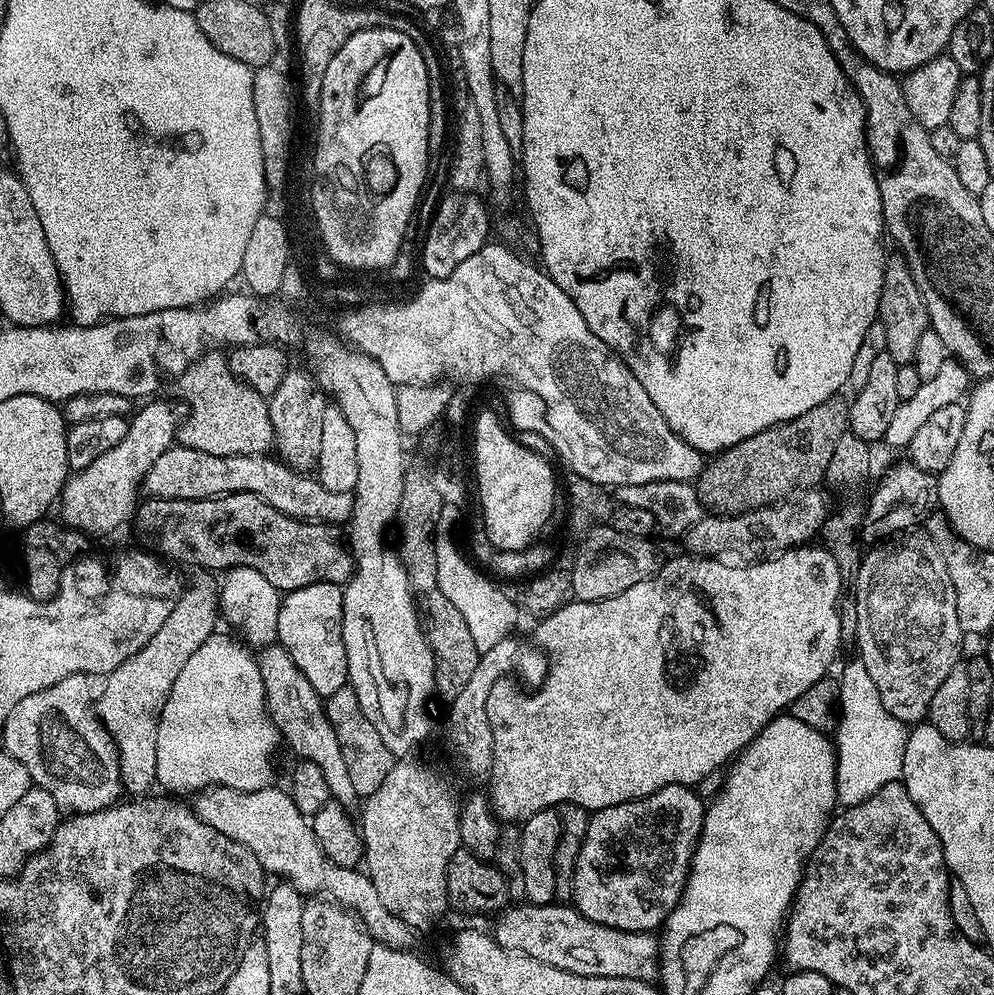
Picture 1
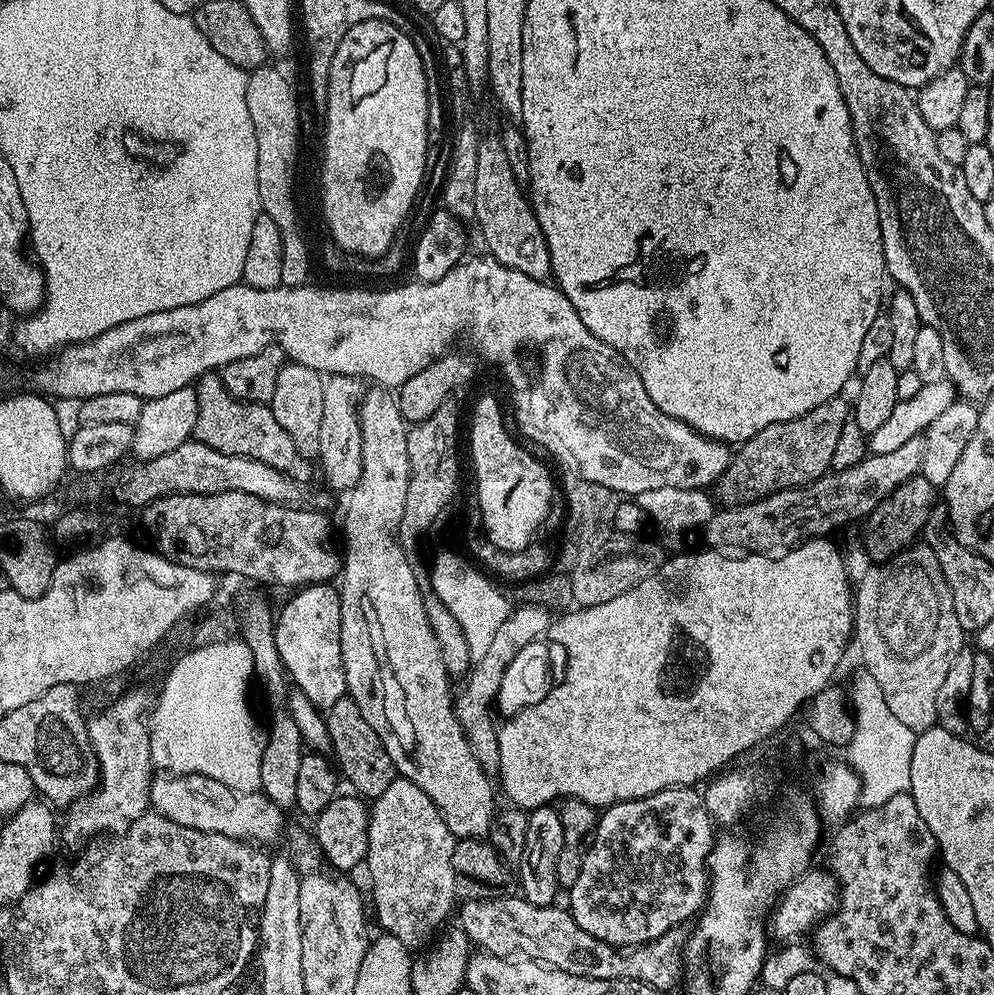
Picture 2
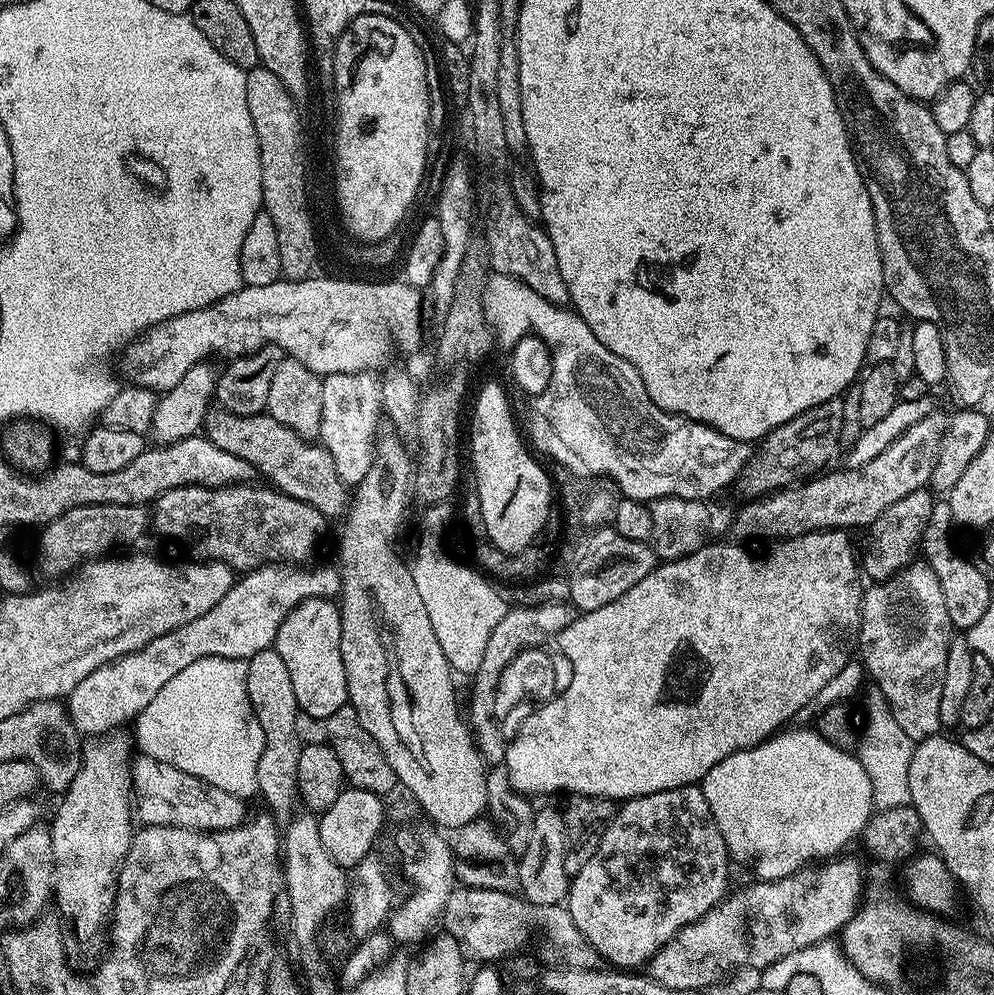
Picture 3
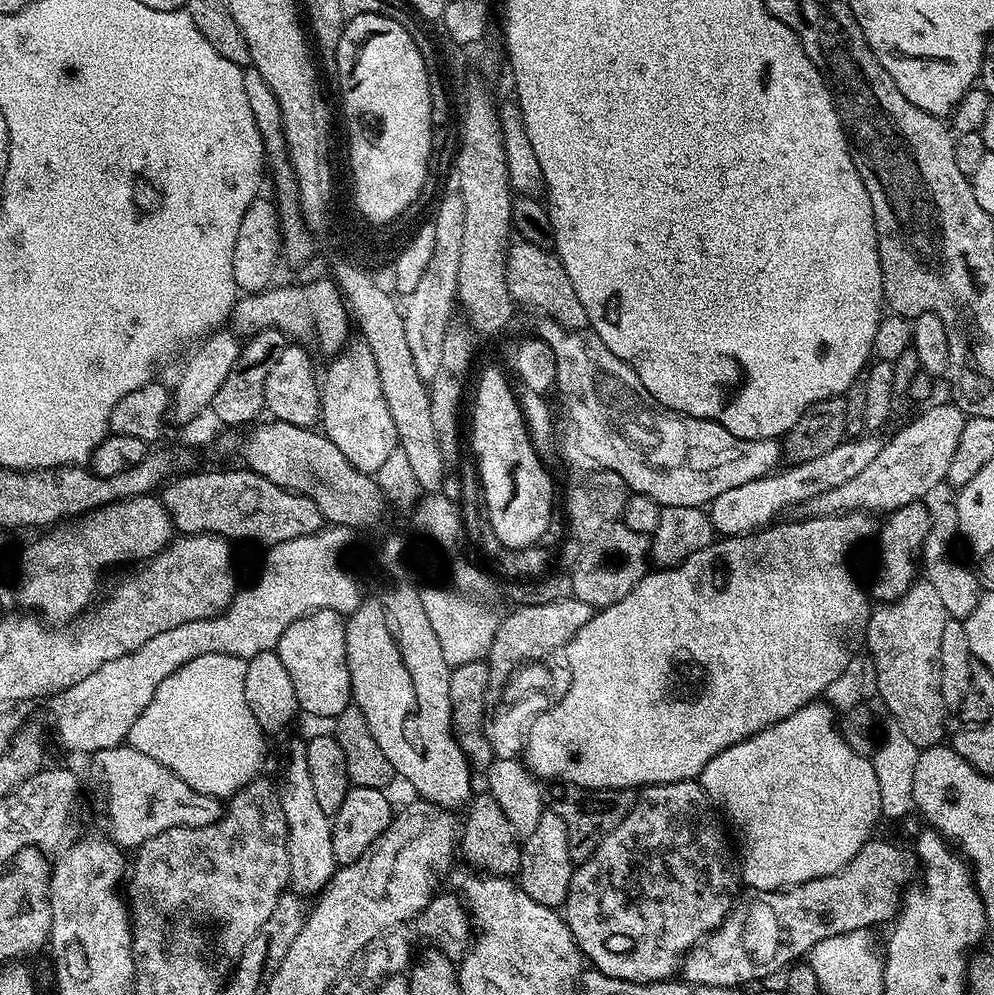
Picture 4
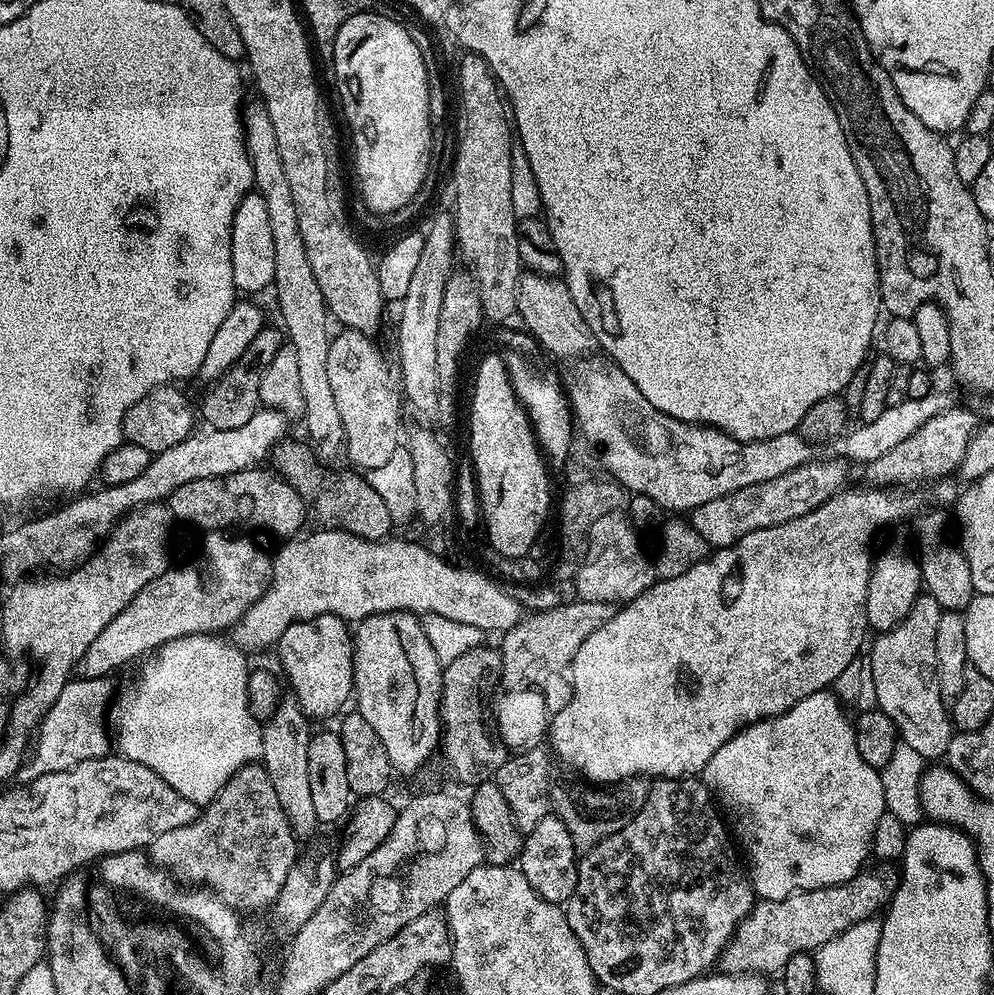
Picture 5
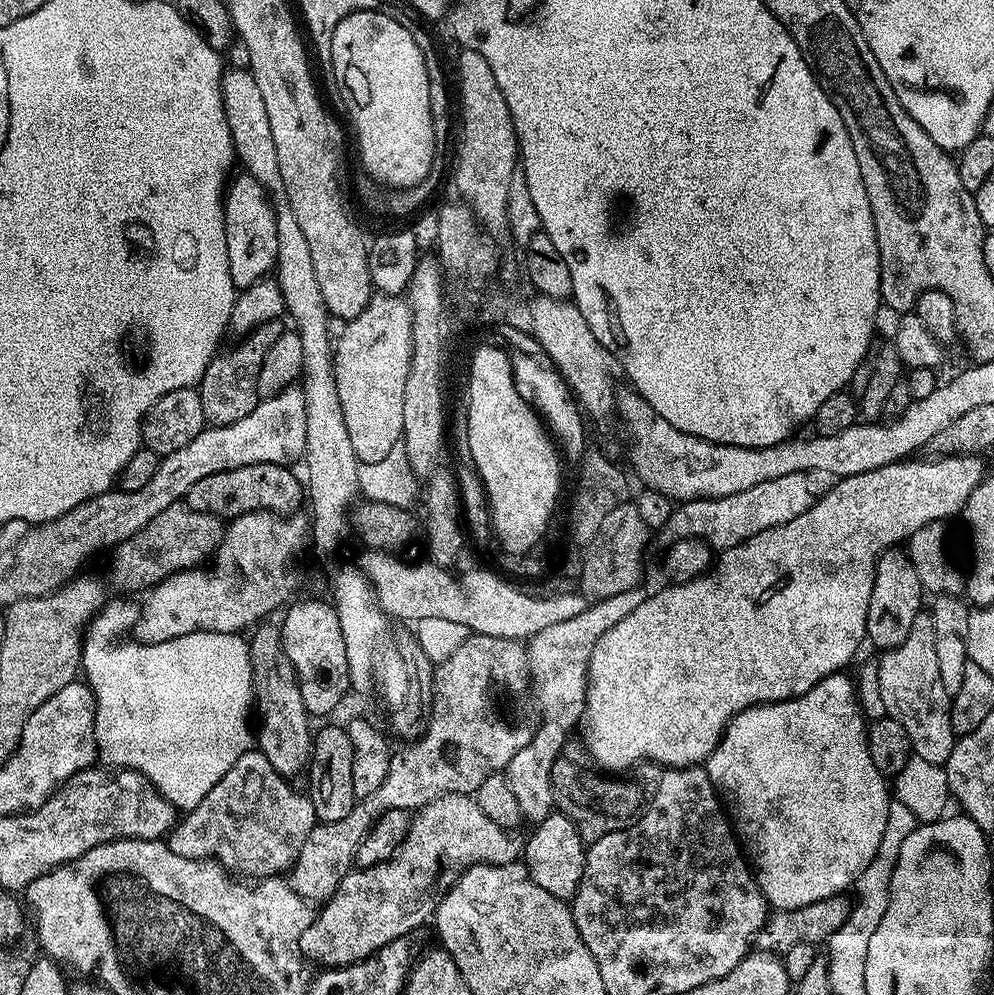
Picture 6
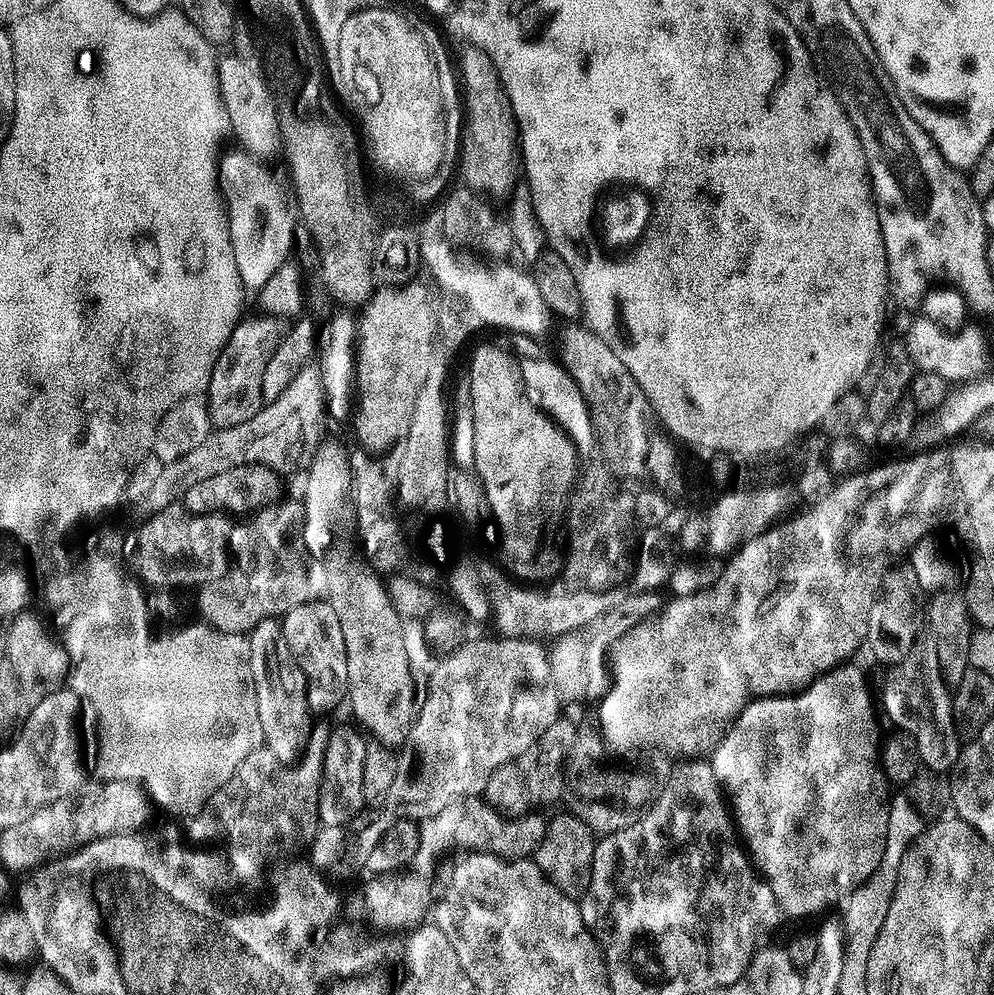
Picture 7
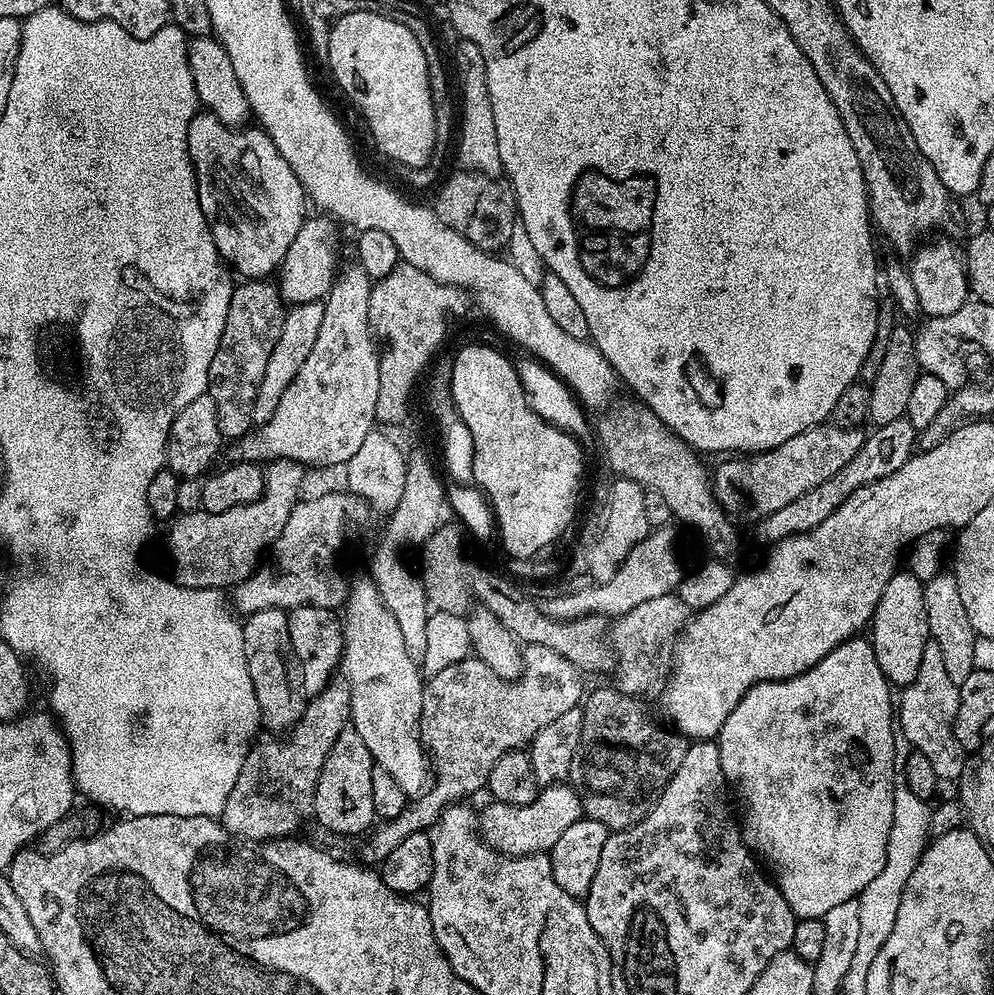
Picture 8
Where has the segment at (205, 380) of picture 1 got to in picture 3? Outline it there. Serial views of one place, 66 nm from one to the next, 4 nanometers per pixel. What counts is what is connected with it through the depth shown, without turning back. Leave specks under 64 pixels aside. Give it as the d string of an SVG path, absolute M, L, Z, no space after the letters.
M223 410L209 411L204 422L203 431L208 440L226 450L226 454L235 454L242 462L250 462L257 473L265 476L265 481L277 492L284 492L290 498L298 498L314 510L318 510L326 518L343 517L350 507L350 488L338 476L334 466L334 458L323 444L303 440L290 426L282 426L282 422L273 416L235 416L233 412Z

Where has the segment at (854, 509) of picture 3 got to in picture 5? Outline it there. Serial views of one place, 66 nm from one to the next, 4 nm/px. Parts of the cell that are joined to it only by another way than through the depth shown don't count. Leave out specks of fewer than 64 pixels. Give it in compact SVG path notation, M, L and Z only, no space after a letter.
M953 406L942 414L934 414L934 418L920 426L906 442L900 442L882 458L871 460L866 466L867 483L872 486L916 486L912 484L951 477L959 469L962 454L966 454L966 446L970 446L978 427L977 413L969 408Z

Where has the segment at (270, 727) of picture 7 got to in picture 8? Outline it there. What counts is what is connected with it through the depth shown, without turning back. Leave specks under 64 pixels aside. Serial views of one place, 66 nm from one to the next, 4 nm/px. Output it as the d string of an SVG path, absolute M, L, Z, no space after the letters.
M271 608L258 610L242 624L250 682L254 682L254 694L258 698L263 727L268 727L272 734L291 729L306 707L304 681L300 678L300 665L296 663L296 656L292 652L288 618L289 613L285 609Z

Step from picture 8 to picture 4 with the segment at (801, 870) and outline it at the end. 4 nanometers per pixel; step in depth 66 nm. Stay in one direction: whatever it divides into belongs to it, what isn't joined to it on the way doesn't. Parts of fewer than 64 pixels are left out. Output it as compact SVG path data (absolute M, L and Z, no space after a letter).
M825 702L807 704L806 707L799 708L794 714L790 714L790 718L782 718L782 722L774 722L770 727L763 728L757 736L751 736L726 750L722 750L722 754L718 754L714 758L710 758L710 762L706 762L706 766L700 771L698 783L702 785L704 793L718 809L719 815L726 821L727 827L734 837L734 844L738 849L738 871L741 881L749 889L758 891L788 889L810 882L811 879L825 878L826 875L833 875L836 871L842 870L862 850L863 844L873 839L875 832L872 831L876 828L876 819L880 820L882 816L878 779L873 761L866 757L859 757L846 744L840 736L838 720L834 715L833 708Z

